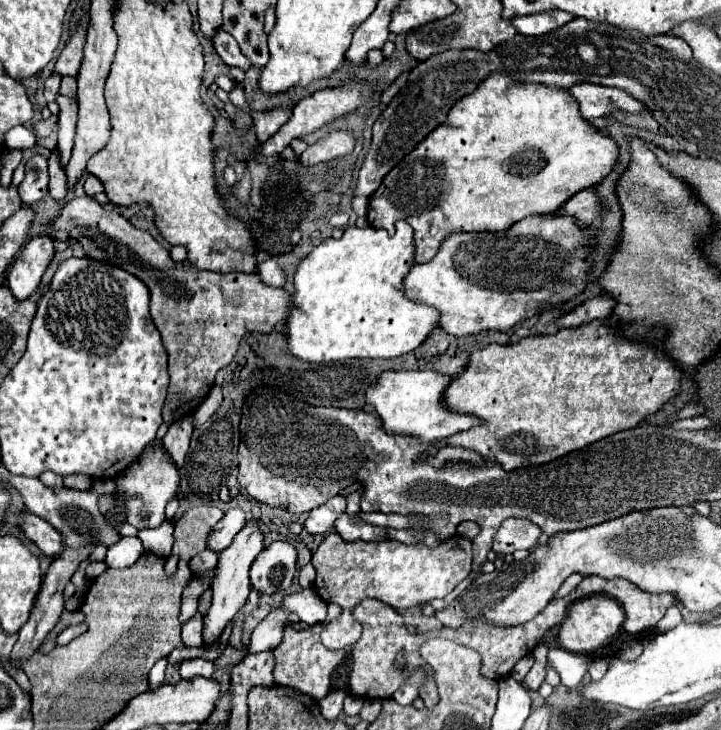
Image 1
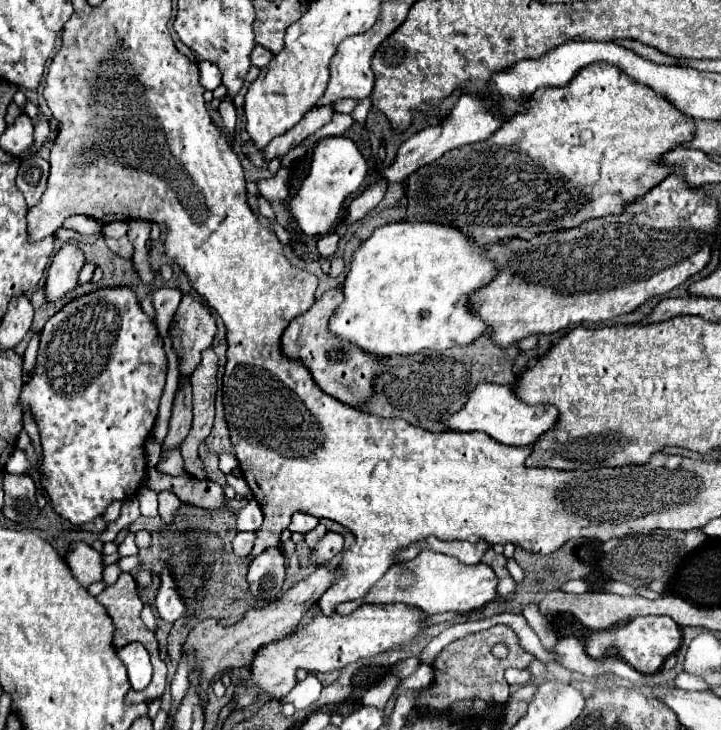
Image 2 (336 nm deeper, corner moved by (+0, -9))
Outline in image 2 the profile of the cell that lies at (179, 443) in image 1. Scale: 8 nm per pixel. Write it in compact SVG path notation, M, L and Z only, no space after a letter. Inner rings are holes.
M169 490L159 492L159 516L163 518L165 524L173 522L179 506L181 506L181 502L179 502L179 498L173 492L169 492Z

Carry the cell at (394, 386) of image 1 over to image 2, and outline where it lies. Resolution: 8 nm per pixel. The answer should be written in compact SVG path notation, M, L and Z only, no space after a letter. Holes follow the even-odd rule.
M479 384L471 392L467 404L449 418L449 428L457 430L457 432L475 432L475 430L479 430L479 432L489 434L493 440L497 440L501 444L525 446L525 444L537 442L541 434L549 432L557 424L557 420L559 420L559 412L555 410L555 406L525 404L523 400L517 398L513 386Z

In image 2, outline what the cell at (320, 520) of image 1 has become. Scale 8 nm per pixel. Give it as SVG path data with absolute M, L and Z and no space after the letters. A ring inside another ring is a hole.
M297 512L297 514L293 514L293 520L291 520L291 524L289 524L289 530L291 530L291 532L305 534L305 532L313 530L317 524L319 524L319 520L317 520L315 516L311 516L311 514L303 514L303 512Z

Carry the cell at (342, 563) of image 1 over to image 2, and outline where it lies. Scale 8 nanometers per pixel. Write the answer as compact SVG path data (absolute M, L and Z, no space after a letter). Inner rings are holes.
M431 550L421 552L415 560L395 564L385 572L385 576L379 580L379 592L369 592L369 596L345 602L337 606L337 614L345 616L357 610L361 604L409 604L413 608L421 608L421 612L437 614L437 612L471 612L479 610L485 604L493 602L497 598L497 576L491 570L491 566L479 562L479 564L461 564L457 558L447 554L437 554Z

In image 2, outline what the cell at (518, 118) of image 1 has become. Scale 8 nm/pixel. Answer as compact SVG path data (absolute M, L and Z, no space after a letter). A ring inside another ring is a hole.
M609 62L589 64L589 66L581 68L581 72L577 72L577 78L573 78L565 88L539 88L535 92L533 100L529 100L525 104L525 112L507 120L487 140L449 150L449 152L445 152L445 156L439 158L439 162L435 166L425 166L425 168L421 168L421 172L413 172L407 178L407 200L409 200L407 220L433 220L433 222L441 222L441 224L451 224L451 226L463 230L465 234L469 232L469 236L477 244L495 244L495 242L501 242L503 238L531 238L531 236L545 234L545 232L569 230L569 228L579 226L591 218L621 214L625 210L625 206L629 206L629 202L641 198L645 192L649 192L653 186L657 186L669 172L673 172L673 168L661 164L659 158L665 152L693 140L693 134L695 134L695 120L691 116L685 116L681 110L673 108L673 104L669 104L669 100L665 100L659 92L653 92L653 88L643 86L641 82L635 82L623 70L619 70L615 64L609 64Z

